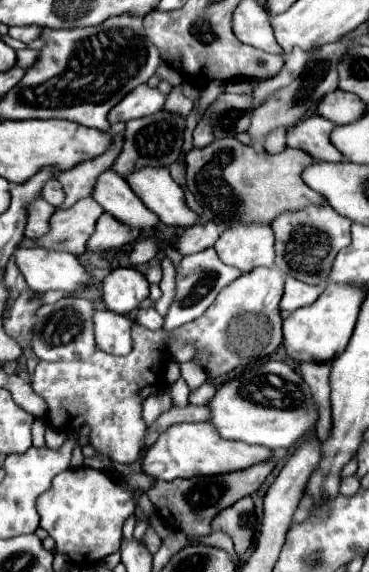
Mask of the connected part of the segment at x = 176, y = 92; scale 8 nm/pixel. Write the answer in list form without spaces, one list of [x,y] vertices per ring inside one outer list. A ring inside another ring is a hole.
[[[176,86],[168,94],[168,102],[166,102],[166,106],[162,110],[174,112],[174,114],[180,114],[182,118],[186,118],[192,112],[192,108],[194,108],[194,102],[182,94],[182,88],[180,86]]]

